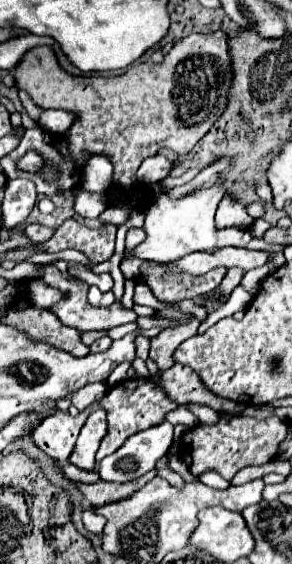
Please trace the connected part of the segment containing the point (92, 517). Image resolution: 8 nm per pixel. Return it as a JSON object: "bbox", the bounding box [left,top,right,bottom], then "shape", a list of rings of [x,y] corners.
{"bbox":[82,507,106,535],"shape":[[[88,507],[88,509],[84,509],[82,519],[84,519],[84,525],[86,525],[88,531],[100,535],[100,533],[102,533],[102,527],[104,527],[104,523],[106,523],[106,519],[100,517],[100,515],[96,513],[96,509],[98,509],[98,507]]]}

